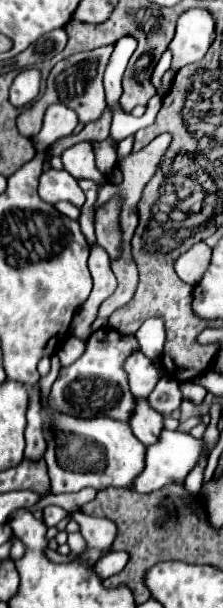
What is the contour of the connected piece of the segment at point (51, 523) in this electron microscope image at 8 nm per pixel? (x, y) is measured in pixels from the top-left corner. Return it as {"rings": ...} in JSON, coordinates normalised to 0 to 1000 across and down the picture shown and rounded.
{"rings":[[[229,831],[229,834],[202,834],[193,847],[202,847],[202,863],[211,863],[211,867],[247,867],[247,863],[256,863],[265,857],[283,857],[291,850],[309,850],[309,844],[300,844],[291,837],[256,834],[256,831]]]}

